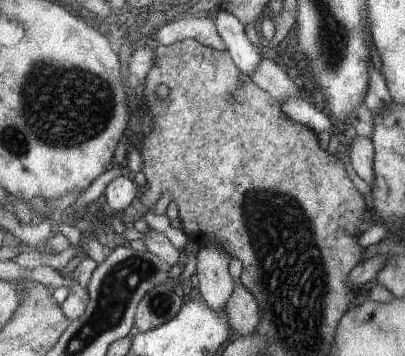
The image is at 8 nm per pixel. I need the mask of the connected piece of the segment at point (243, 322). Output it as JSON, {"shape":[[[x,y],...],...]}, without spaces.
{"shape":[[[241,282],[236,283],[233,293],[226,301],[228,320],[240,336],[248,336],[260,325],[261,311],[259,301]]]}

